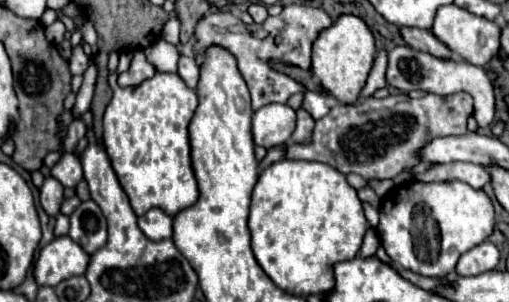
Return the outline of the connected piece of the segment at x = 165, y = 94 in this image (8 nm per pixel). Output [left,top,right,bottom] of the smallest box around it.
[104,52,200,215]

